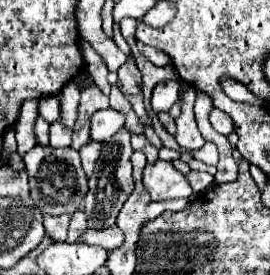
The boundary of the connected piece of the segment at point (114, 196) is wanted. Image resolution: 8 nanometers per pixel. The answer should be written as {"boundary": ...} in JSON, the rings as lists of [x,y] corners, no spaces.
{"boundary":[[[121,128],[109,142],[105,142],[101,158],[97,160],[95,172],[89,178],[89,192],[85,198],[85,214],[87,214],[87,226],[91,230],[105,230],[115,226],[117,214],[123,208],[127,196],[133,190],[133,180],[131,180],[131,162],[129,156],[133,154],[133,148],[129,144],[129,132]]]}

